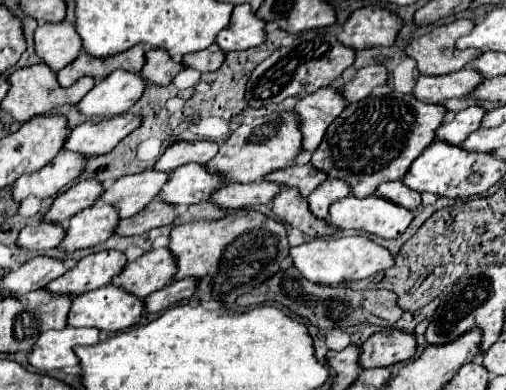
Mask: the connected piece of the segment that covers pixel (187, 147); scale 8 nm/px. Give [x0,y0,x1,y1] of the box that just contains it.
[154,140,218,172]

